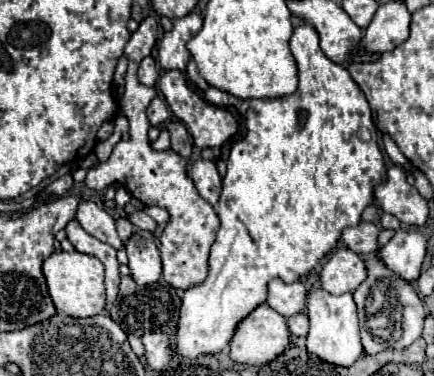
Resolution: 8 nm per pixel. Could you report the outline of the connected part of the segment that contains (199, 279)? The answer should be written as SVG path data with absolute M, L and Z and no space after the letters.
M148 16L138 26L138 30L130 36L124 48L124 56L128 58L128 72L126 72L126 90L124 90L124 98L120 106L130 124L130 130L128 130L130 140L118 142L106 162L90 168L84 184L92 190L104 190L114 182L120 182L136 200L144 202L146 206L164 206L170 212L168 228L164 228L160 236L162 278L174 288L188 290L202 284L208 276L208 254L216 238L218 216L214 208L198 194L192 180L186 176L186 158L182 158L170 148L164 152L154 152L146 138L146 126L148 126L146 108L150 100L156 96L156 90L140 84L136 78L136 70L142 58L150 56L156 44L156 38L158 38L156 18Z

